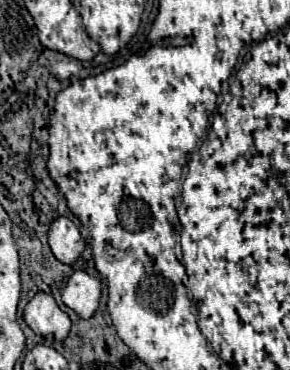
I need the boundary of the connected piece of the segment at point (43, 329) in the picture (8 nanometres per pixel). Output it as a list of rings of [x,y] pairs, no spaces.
[[[41,291],[27,303],[23,319],[37,335],[51,337],[57,341],[63,341],[71,329],[69,315],[57,307],[53,295]]]

